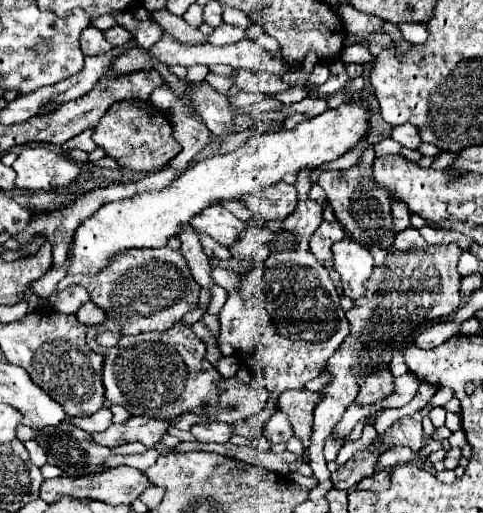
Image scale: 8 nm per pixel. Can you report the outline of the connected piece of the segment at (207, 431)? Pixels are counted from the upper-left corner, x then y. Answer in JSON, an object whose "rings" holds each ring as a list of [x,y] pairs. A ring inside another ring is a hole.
{"rings":[[[210,422],[210,424],[194,424],[190,430],[200,442],[220,442],[226,444],[230,436],[234,434],[232,424],[220,424],[220,422]]]}

